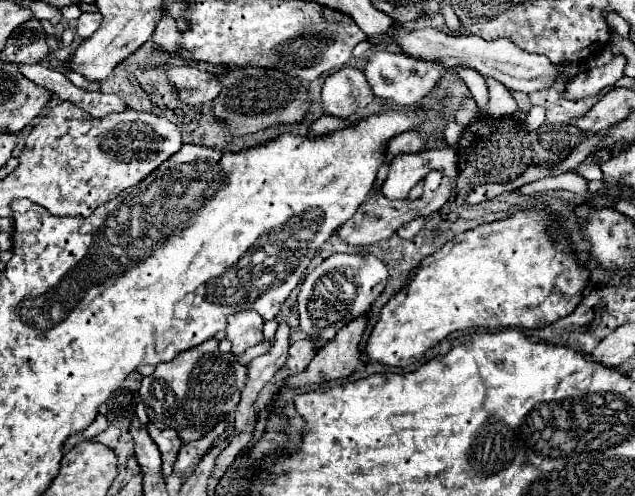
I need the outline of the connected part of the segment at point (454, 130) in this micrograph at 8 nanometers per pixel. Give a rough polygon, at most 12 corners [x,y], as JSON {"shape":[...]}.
{"shape":[[449,121],[445,129],[447,145],[455,149],[463,127],[459,127],[455,121]]}

